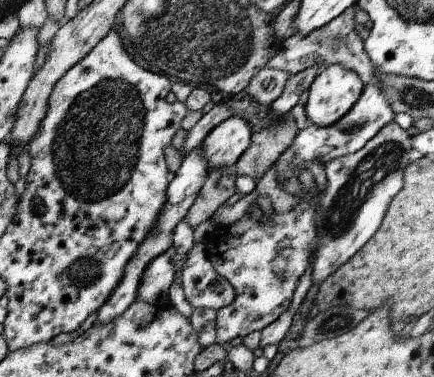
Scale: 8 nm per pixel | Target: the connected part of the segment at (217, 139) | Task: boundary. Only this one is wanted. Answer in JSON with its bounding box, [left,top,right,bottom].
[202,115,253,170]

